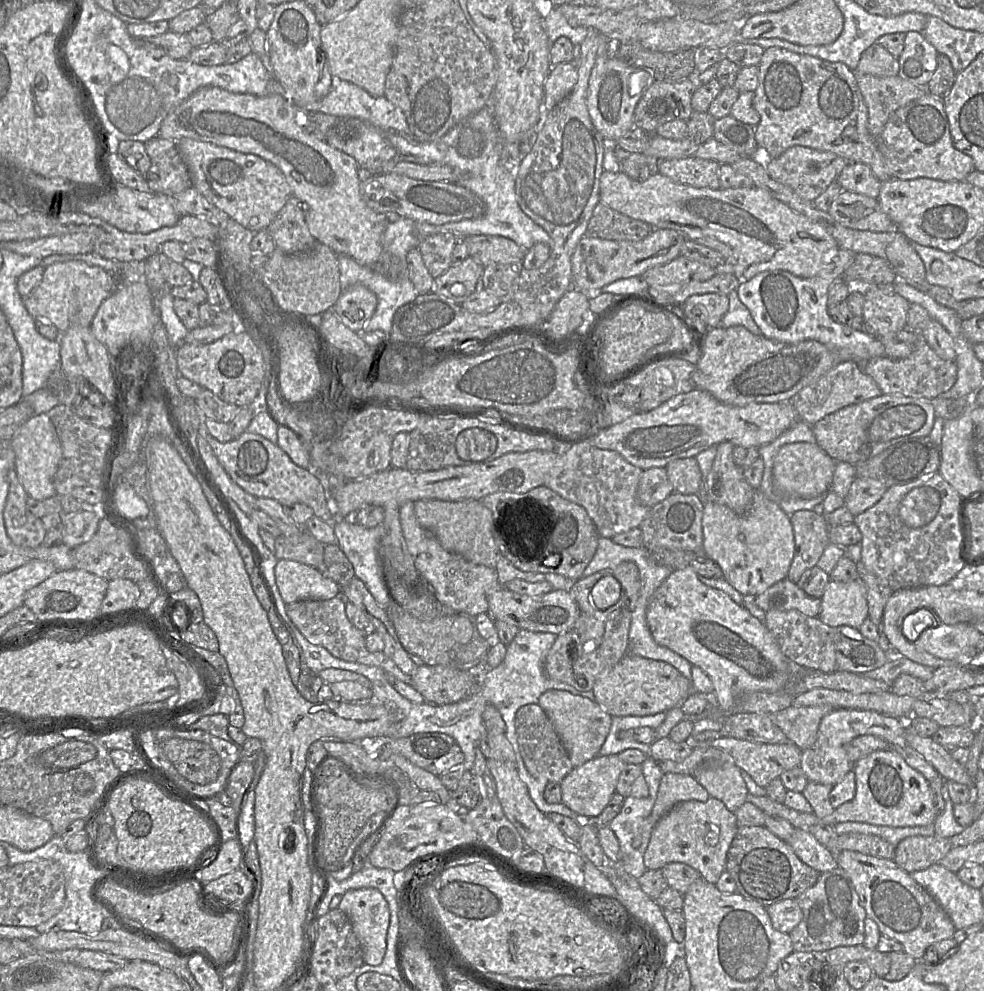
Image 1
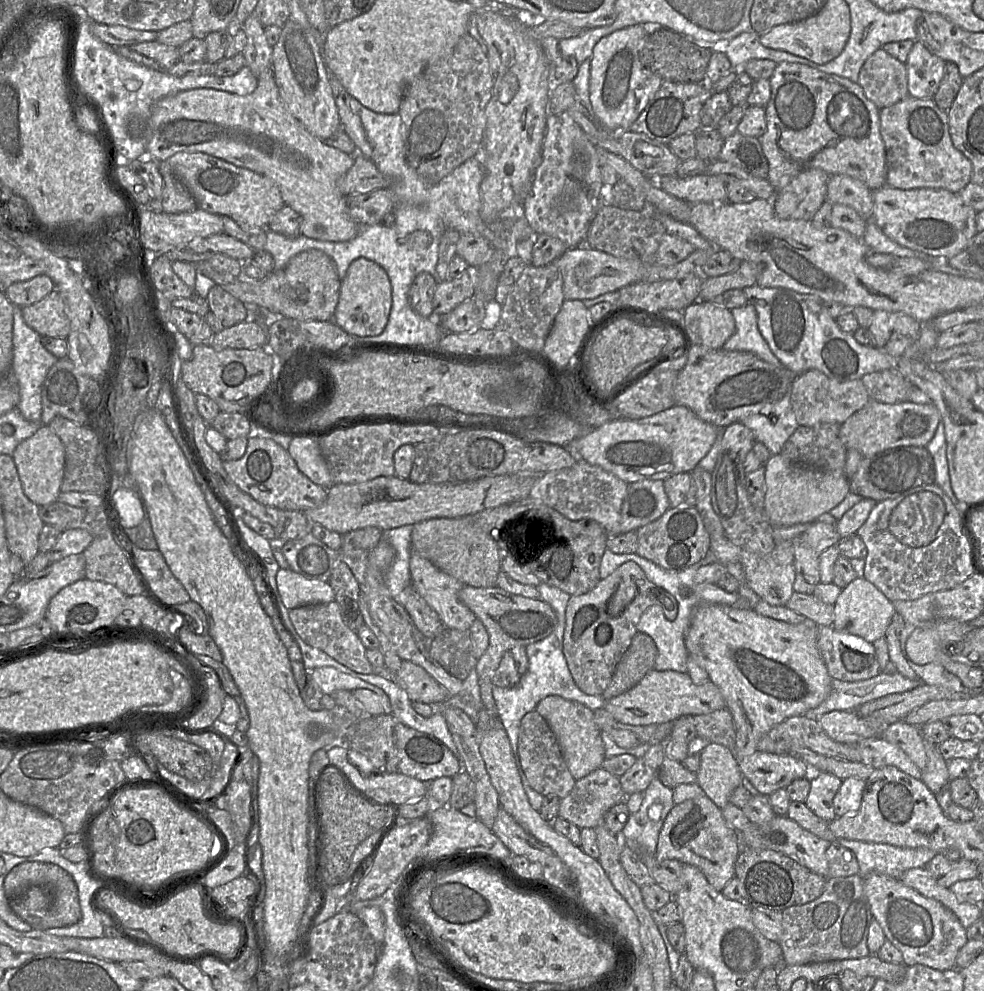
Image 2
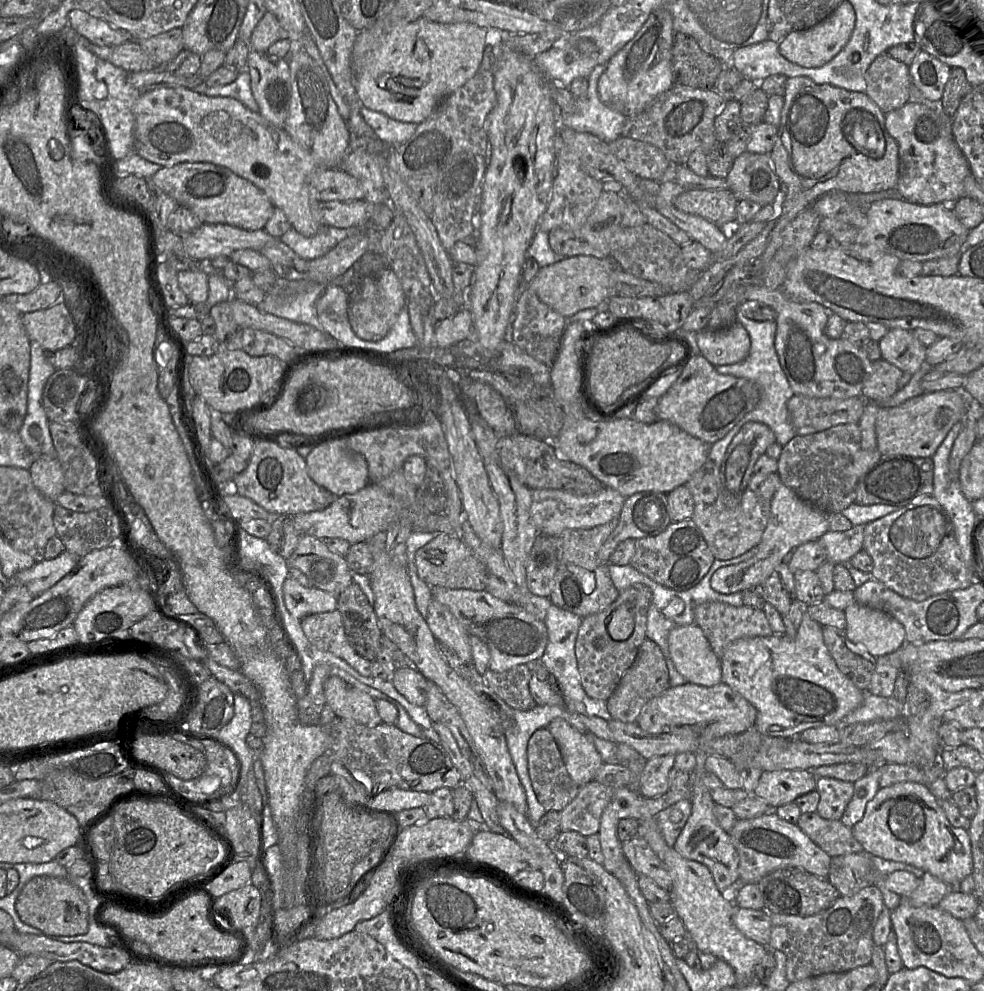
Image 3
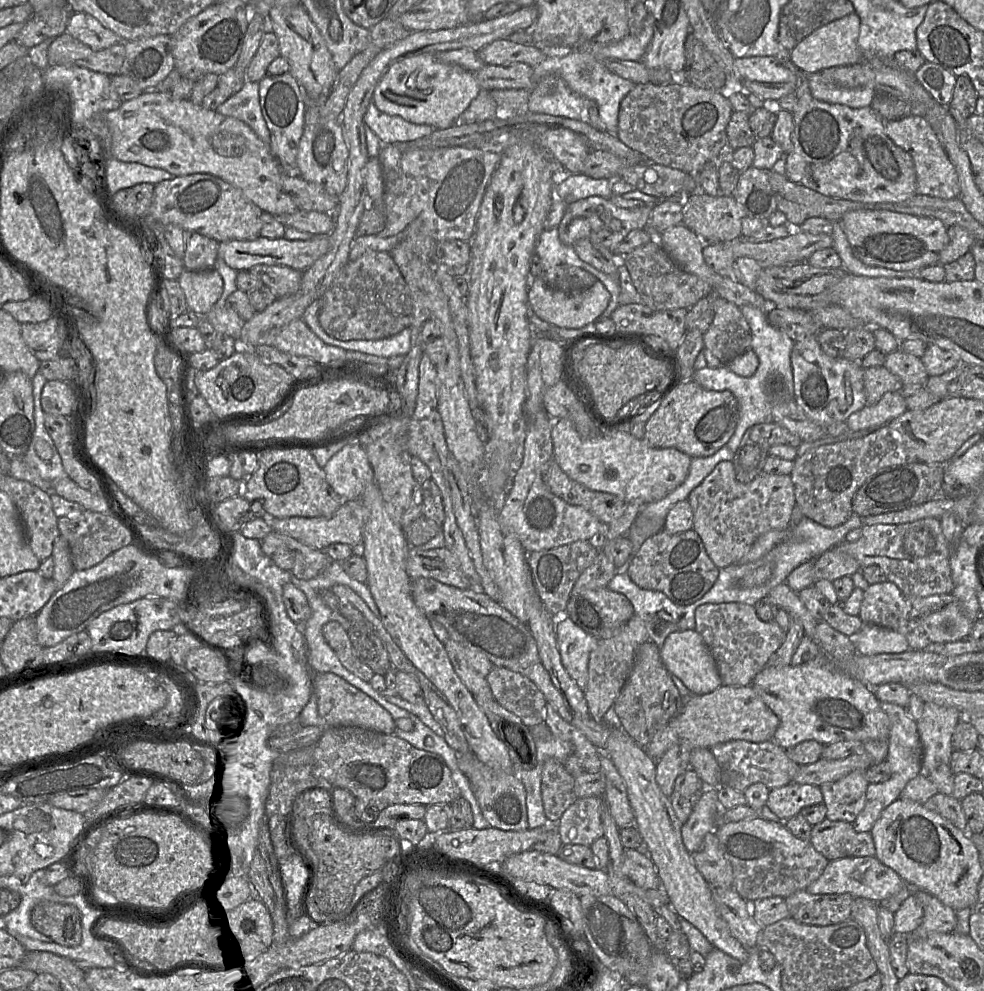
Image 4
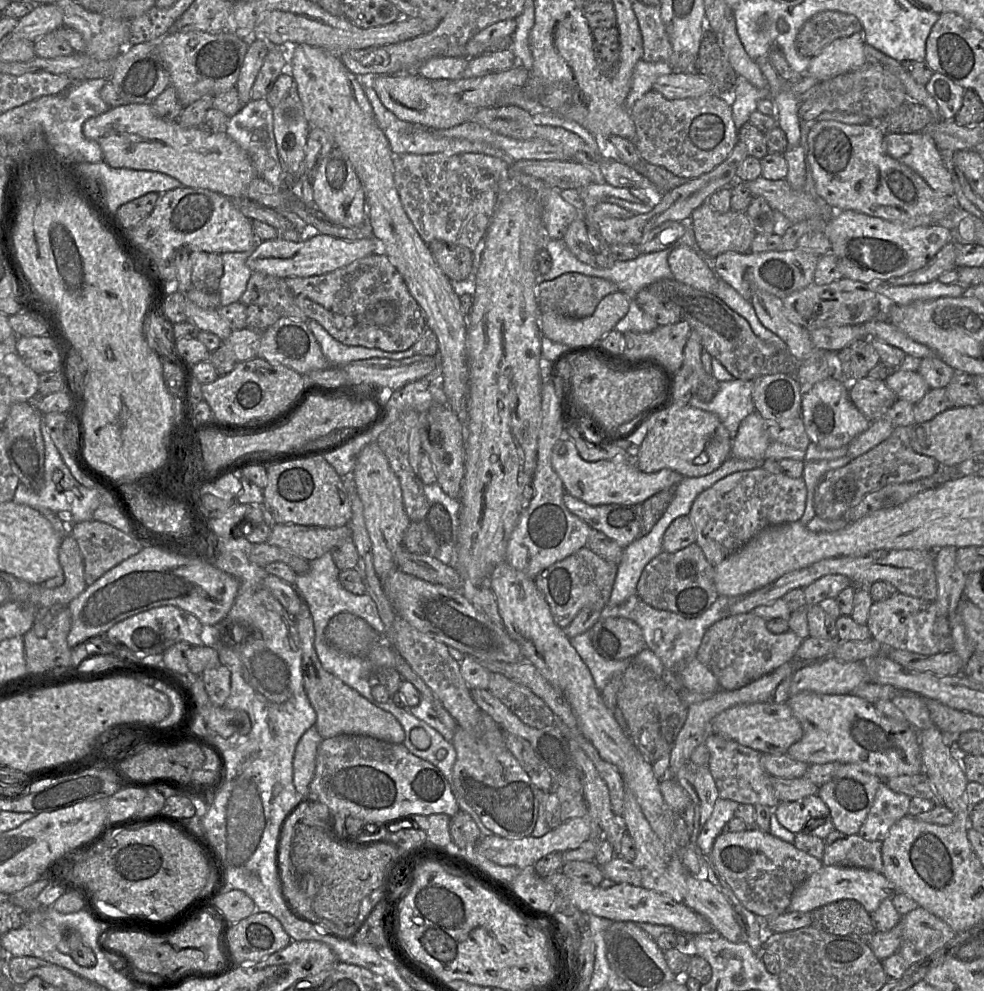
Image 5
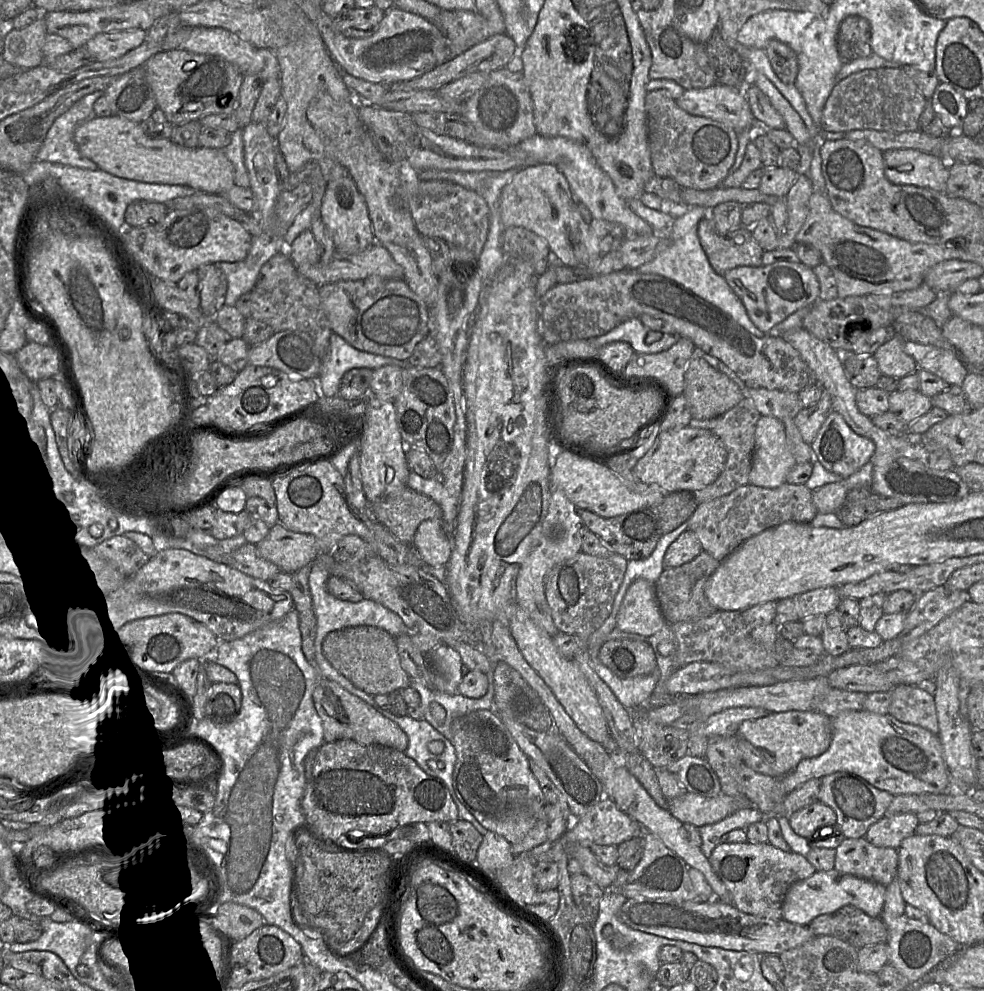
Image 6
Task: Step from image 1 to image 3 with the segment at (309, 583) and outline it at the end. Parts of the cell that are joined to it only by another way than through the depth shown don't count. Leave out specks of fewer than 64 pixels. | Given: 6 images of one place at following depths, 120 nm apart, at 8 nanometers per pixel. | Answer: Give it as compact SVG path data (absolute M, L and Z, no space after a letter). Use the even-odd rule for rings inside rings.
M293 578L283 584L283 595L287 610L296 619L337 610L337 598L316 587L305 587Z

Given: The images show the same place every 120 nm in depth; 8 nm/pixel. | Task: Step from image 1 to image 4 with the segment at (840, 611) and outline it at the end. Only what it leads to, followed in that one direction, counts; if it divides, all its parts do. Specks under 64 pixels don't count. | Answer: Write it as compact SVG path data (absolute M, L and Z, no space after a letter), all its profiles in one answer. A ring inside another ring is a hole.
M863 623L862 628L850 638L858 654L865 656L902 653L910 649L904 635L872 624Z

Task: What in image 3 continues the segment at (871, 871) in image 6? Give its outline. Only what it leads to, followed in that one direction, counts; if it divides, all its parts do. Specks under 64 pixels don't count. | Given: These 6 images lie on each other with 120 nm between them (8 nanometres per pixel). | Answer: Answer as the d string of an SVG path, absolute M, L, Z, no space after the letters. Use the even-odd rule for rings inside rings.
M801 813L797 825L831 858L862 852L852 830L840 820L827 820L818 813Z

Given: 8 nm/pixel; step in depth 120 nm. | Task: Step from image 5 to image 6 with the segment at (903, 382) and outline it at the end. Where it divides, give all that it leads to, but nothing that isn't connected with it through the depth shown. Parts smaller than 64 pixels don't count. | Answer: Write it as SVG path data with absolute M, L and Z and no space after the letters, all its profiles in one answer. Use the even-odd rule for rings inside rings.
M896 390L888 394L889 410L896 414L908 426L911 422L927 413L931 407L931 398L917 390Z

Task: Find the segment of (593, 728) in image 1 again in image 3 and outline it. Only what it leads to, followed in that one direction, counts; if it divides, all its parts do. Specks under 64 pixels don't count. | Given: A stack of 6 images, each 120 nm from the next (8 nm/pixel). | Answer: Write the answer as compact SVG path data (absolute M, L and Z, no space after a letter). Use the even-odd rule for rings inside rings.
M555 718L546 727L553 736L566 769L578 787L593 780L602 759L590 735L582 733L562 718Z

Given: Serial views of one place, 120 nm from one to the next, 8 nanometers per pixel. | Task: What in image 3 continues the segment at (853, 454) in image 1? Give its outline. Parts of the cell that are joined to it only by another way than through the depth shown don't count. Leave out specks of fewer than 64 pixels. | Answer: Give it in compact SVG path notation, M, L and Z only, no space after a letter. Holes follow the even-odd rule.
M959 391L925 393L896 406L879 406L875 424L877 449L882 455L905 455L932 458L944 438L957 424L964 411L964 400Z

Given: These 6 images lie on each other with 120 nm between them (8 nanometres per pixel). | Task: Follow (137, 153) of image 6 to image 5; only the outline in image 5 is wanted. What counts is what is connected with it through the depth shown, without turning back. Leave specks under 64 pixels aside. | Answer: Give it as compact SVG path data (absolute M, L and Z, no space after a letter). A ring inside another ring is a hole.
M128 104L110 108L107 112L86 120L82 133L87 139L99 144L103 161L112 168L160 172L175 178L184 187L207 189L225 197L246 197L247 186L257 177L245 152L226 132L210 133L199 127L185 128L178 122L165 122L153 113L151 104Z

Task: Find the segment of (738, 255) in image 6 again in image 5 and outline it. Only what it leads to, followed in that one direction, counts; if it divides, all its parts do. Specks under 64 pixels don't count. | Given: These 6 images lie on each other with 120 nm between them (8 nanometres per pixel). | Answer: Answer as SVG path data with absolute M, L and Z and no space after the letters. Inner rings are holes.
M705 202L692 212L688 221L697 247L710 260L728 251L751 251L756 233L745 213L718 213Z

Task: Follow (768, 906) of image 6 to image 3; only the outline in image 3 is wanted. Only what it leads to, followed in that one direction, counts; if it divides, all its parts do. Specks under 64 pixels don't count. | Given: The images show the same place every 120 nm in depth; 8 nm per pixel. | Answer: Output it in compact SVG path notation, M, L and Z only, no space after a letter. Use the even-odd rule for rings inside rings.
M774 810L751 819L739 819L729 832L739 856L739 881L756 884L767 874L785 868L799 868L827 879L831 857L818 847L798 825L781 819Z

